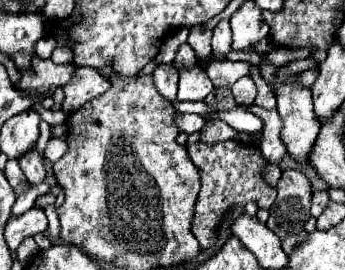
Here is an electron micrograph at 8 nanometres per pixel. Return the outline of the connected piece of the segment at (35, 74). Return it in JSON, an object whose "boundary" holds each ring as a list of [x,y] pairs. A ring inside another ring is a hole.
{"boundary":[[[36,55],[31,59],[31,69],[19,69],[21,81],[17,89],[25,93],[45,93],[53,91],[59,85],[69,83],[71,75],[75,71],[75,65],[55,65],[53,61],[43,61]]]}

